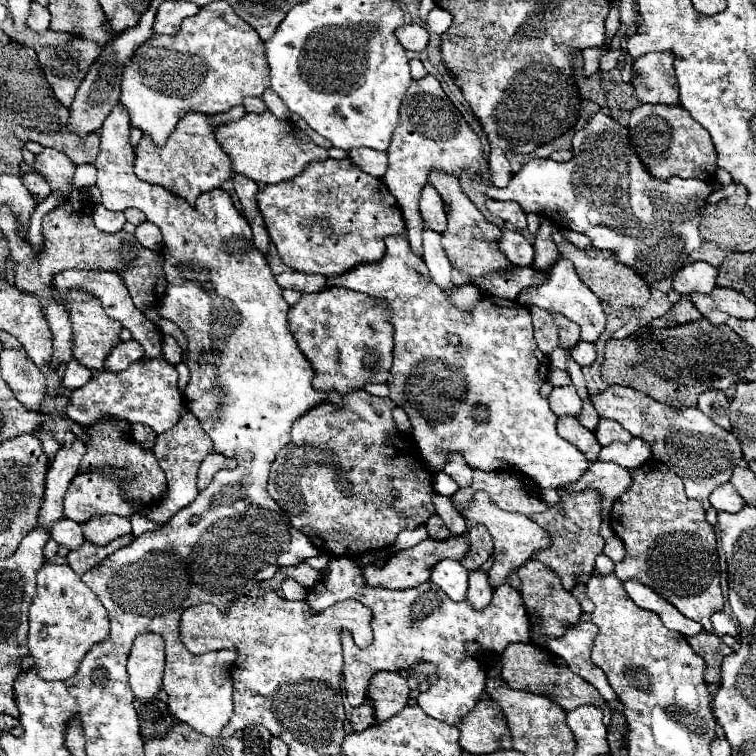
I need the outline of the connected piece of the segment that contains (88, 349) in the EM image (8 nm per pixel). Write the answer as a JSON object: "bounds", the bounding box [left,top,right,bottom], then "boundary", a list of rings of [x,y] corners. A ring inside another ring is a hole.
{"bounds":[55,291,121,371],"boundary":[[[71,291],[69,295],[57,295],[57,293],[55,293],[55,299],[57,299],[59,303],[63,303],[63,305],[71,311],[71,323],[73,323],[73,335],[75,335],[73,357],[75,357],[79,363],[83,363],[85,367],[89,367],[89,369],[93,369],[93,371],[97,371],[97,369],[101,371],[105,357],[107,357],[109,351],[119,343],[117,335],[119,335],[119,331],[121,331],[121,323],[111,321],[111,319],[105,315],[101,303],[99,303],[95,297],[87,295],[85,291]]]}

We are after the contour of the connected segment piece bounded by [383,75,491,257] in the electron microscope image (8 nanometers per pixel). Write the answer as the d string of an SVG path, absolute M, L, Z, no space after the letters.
M433 75L413 81L409 91L405 93L399 109L399 125L393 133L387 155L389 155L389 169L383 181L403 211L409 229L407 231L409 245L413 253L421 257L423 220L419 211L419 199L423 187L429 185L429 173L445 171L447 175L453 175L457 179L467 175L471 179L485 181L491 179L489 161L483 153L481 137L469 127L469 123L449 101L449 97L445 95L445 91L441 89L439 81Z

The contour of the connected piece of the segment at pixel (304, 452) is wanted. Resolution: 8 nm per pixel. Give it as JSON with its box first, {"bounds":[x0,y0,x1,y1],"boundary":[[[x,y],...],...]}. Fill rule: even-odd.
{"bounds":[267,391,435,557],"boundary":[[[365,391],[347,393],[343,407],[323,403],[293,423],[289,445],[277,453],[277,459],[271,465],[267,483],[269,495],[289,513],[289,517],[297,515],[299,523],[291,523],[291,527],[309,535],[311,543],[323,553],[349,553],[349,557],[359,557],[367,551],[389,547],[399,531],[415,529],[435,513],[431,503],[433,473],[423,465],[417,475],[409,471],[413,461],[415,465],[421,463],[421,457],[415,443],[397,433],[391,415],[393,405],[391,399],[381,399]]]}

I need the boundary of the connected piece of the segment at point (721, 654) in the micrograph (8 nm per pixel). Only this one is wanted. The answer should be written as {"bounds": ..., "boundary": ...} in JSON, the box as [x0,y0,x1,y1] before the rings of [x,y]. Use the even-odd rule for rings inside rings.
{"bounds":[687,631,733,683],"boundary":[[[701,631],[699,635],[693,635],[687,641],[693,647],[693,651],[705,659],[705,665],[707,665],[705,681],[719,683],[721,681],[721,663],[727,655],[733,653],[733,649],[727,647],[719,637],[715,637],[713,633],[707,633],[707,631]]]}

